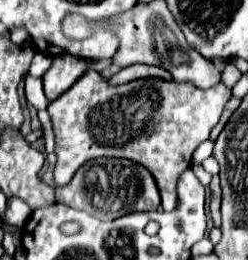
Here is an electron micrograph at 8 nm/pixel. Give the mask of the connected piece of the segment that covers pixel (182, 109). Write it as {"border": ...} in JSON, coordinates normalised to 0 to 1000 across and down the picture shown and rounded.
{"border":[[[347,273],[258,365],[194,404],[226,527],[226,712],[266,712],[306,650],[387,604],[492,604],[565,627],[629,688],[653,804],[710,796],[710,696],[774,627],[782,573],[847,527],[935,346],[895,315],[815,350],[766,319],[556,304],[452,335],[387,273]]]}

